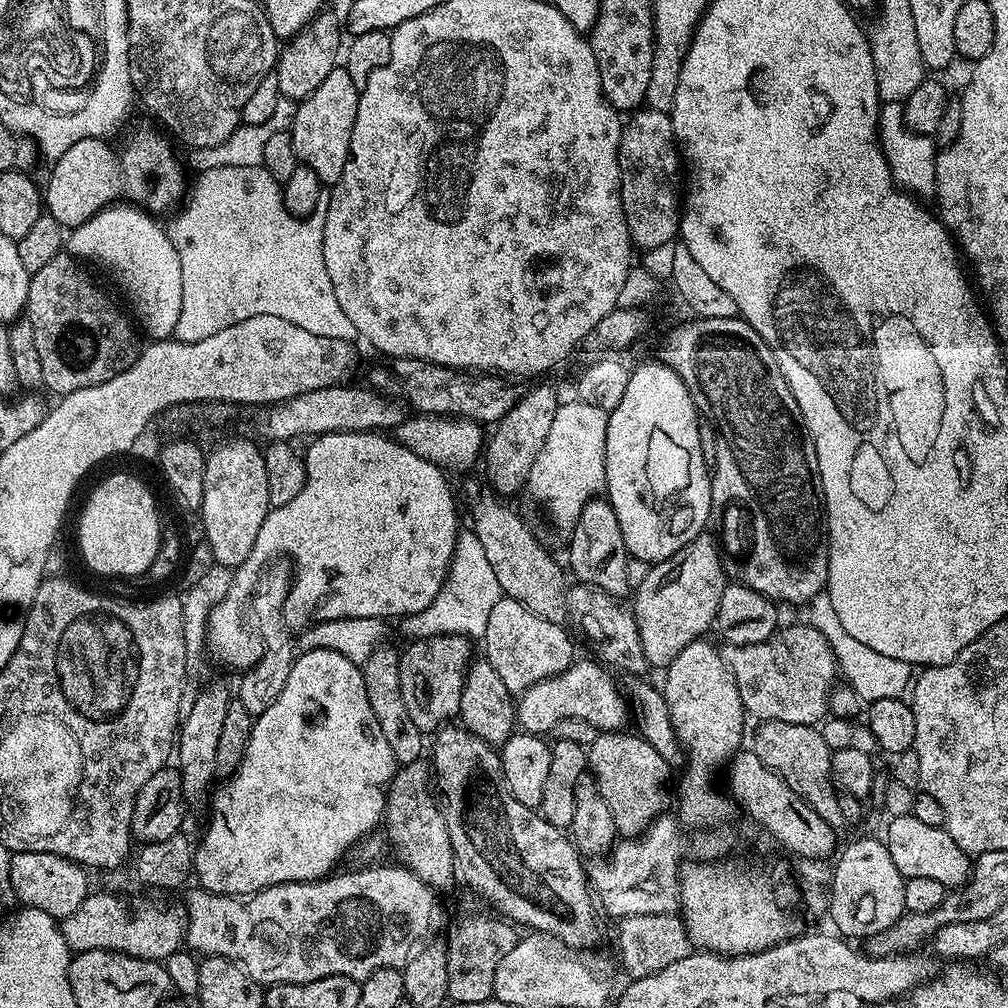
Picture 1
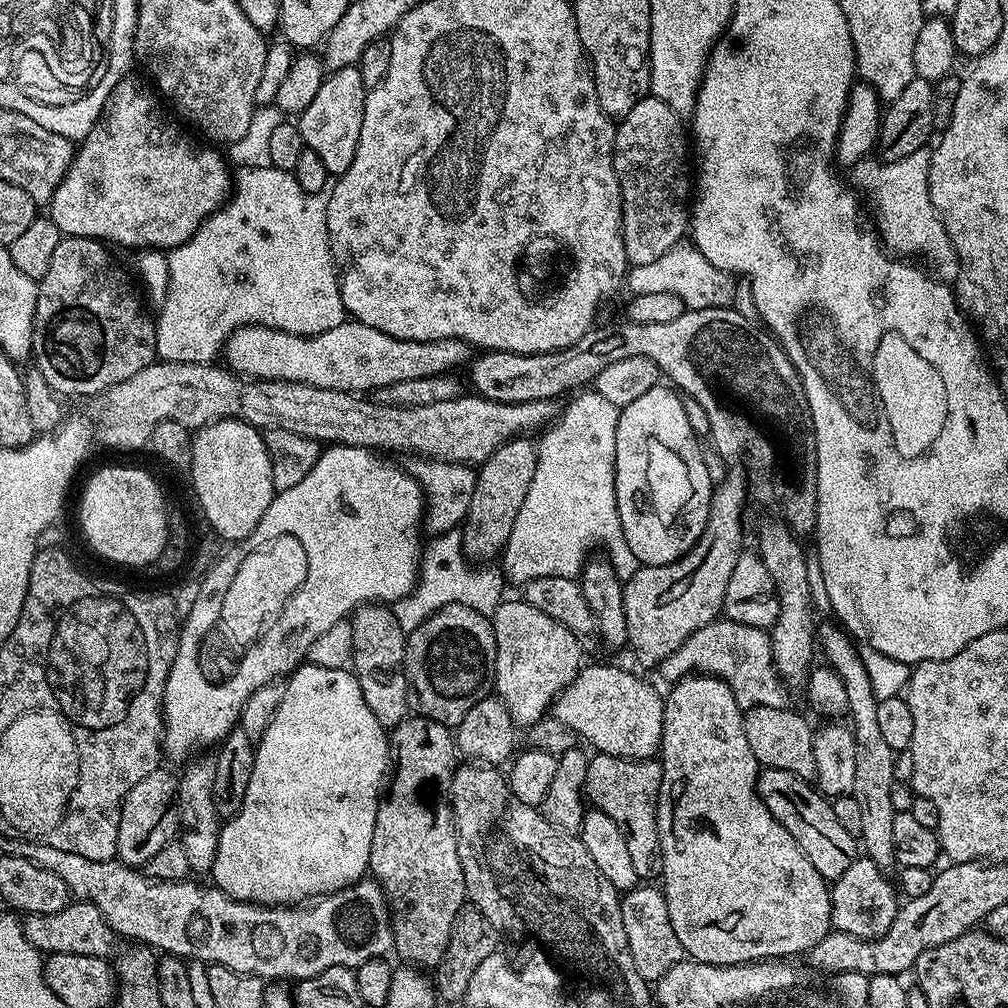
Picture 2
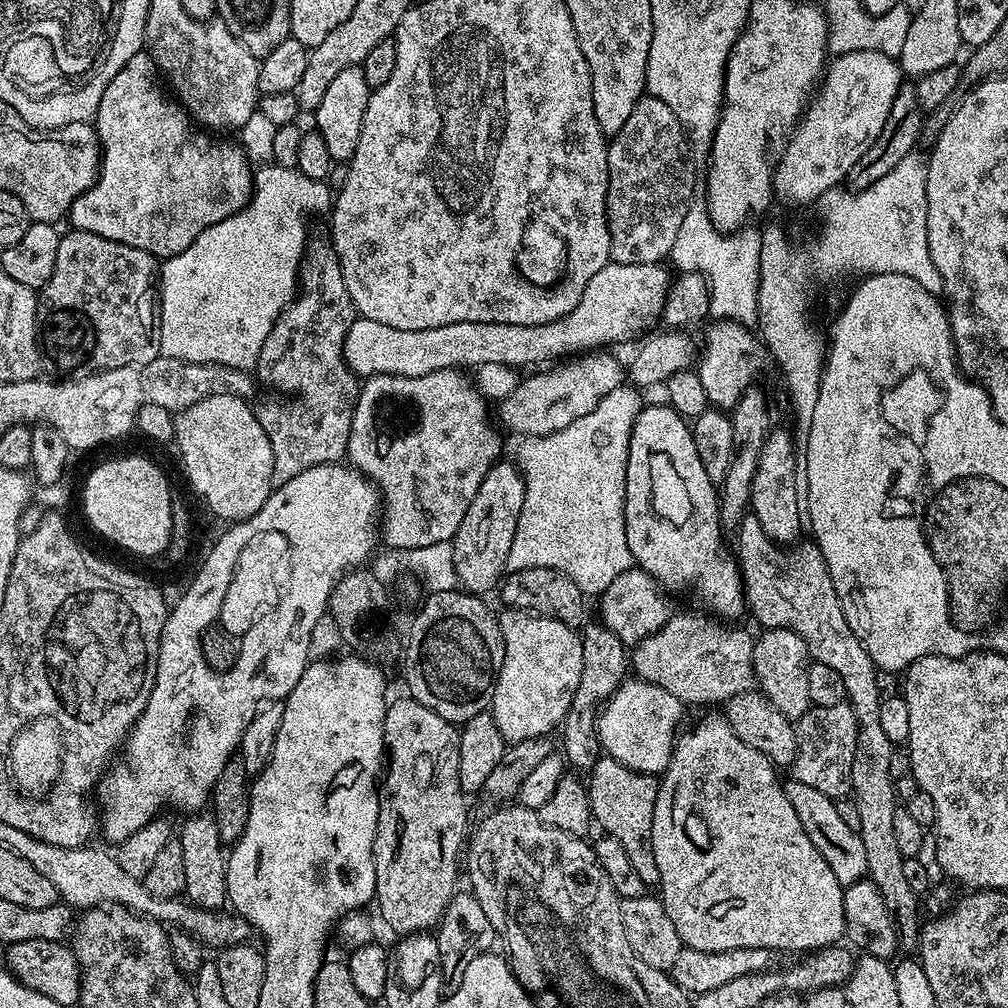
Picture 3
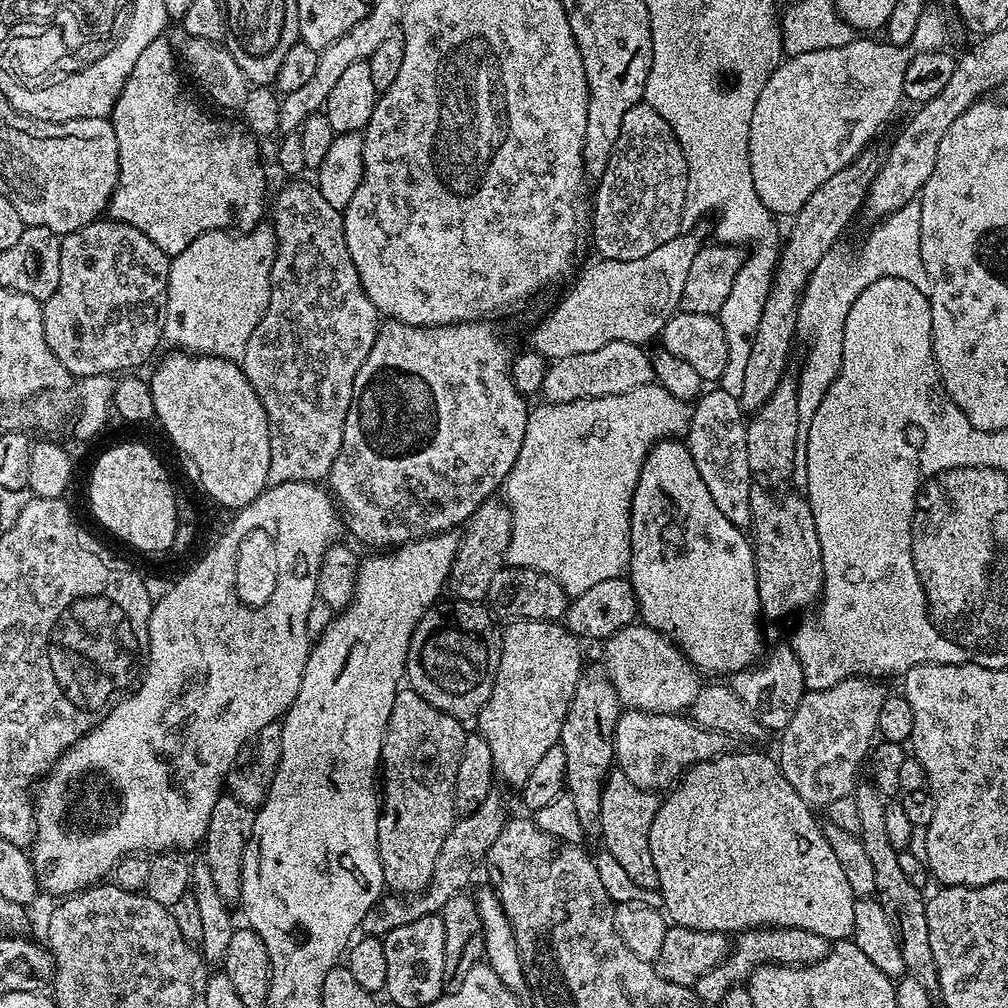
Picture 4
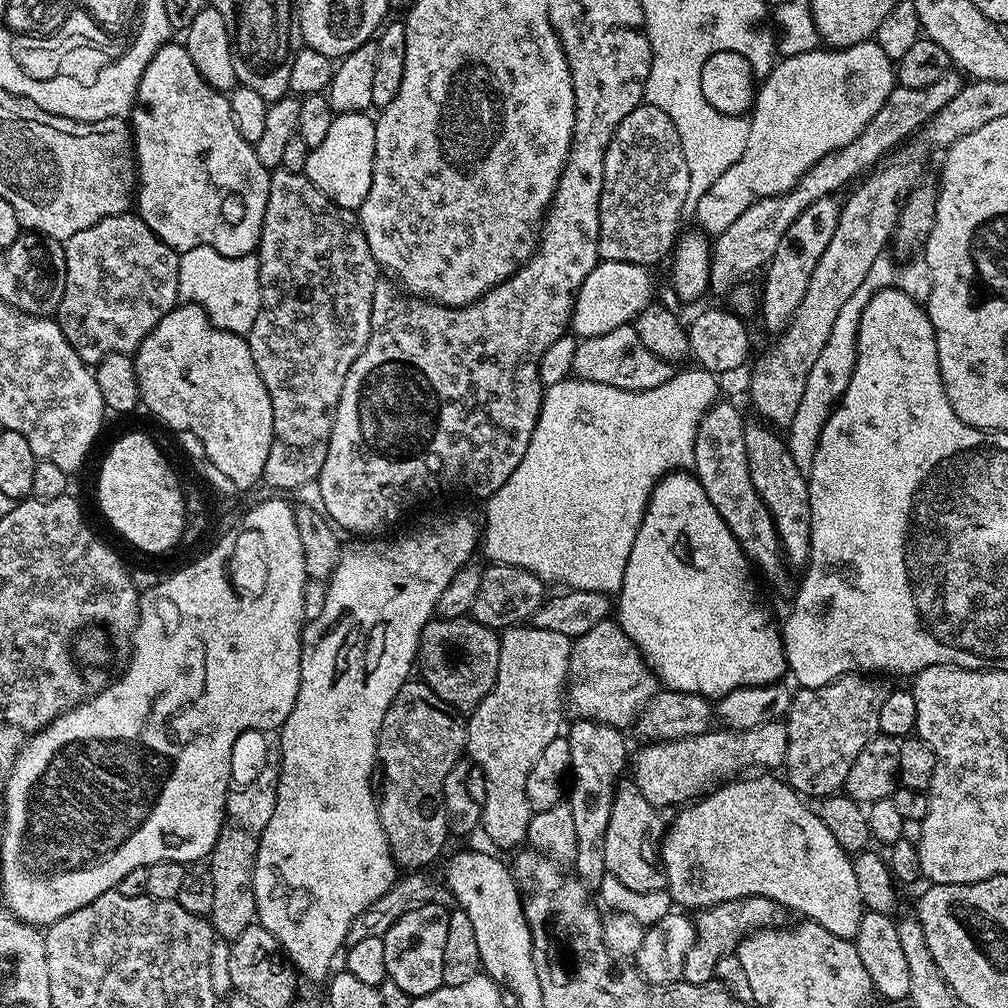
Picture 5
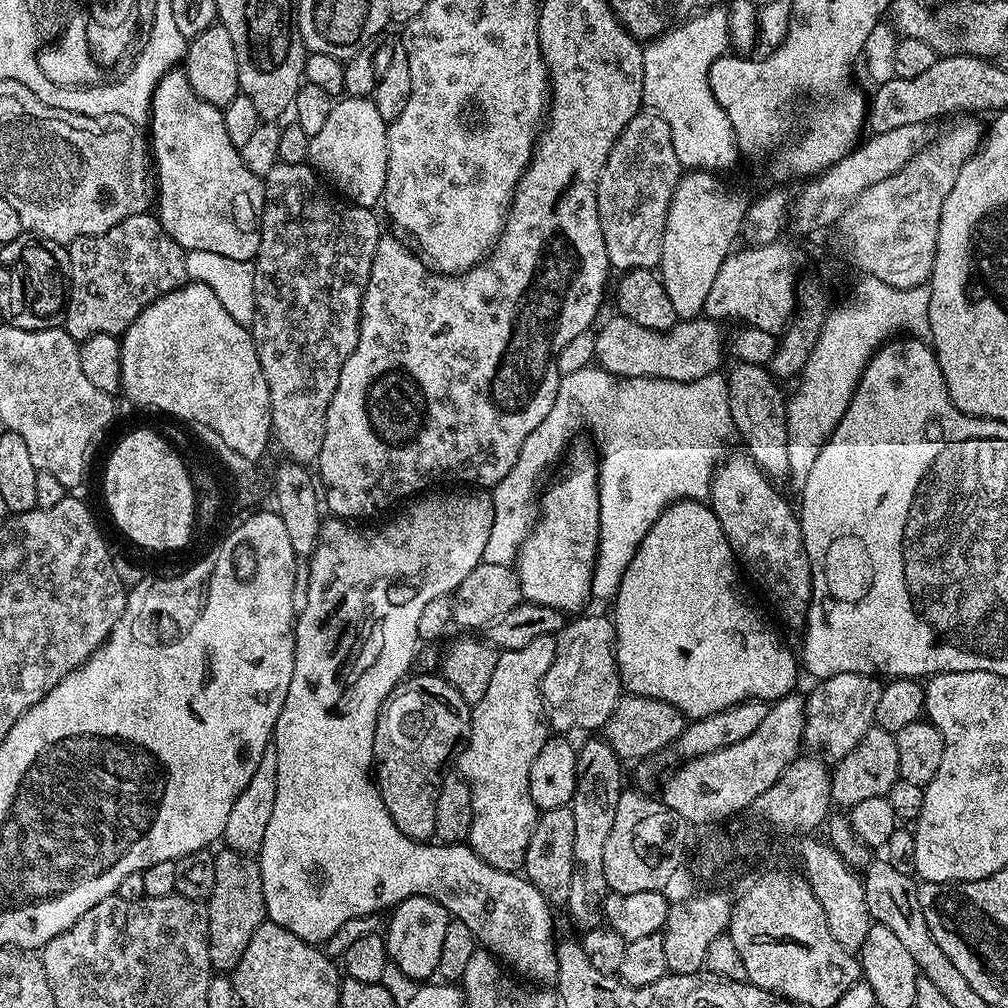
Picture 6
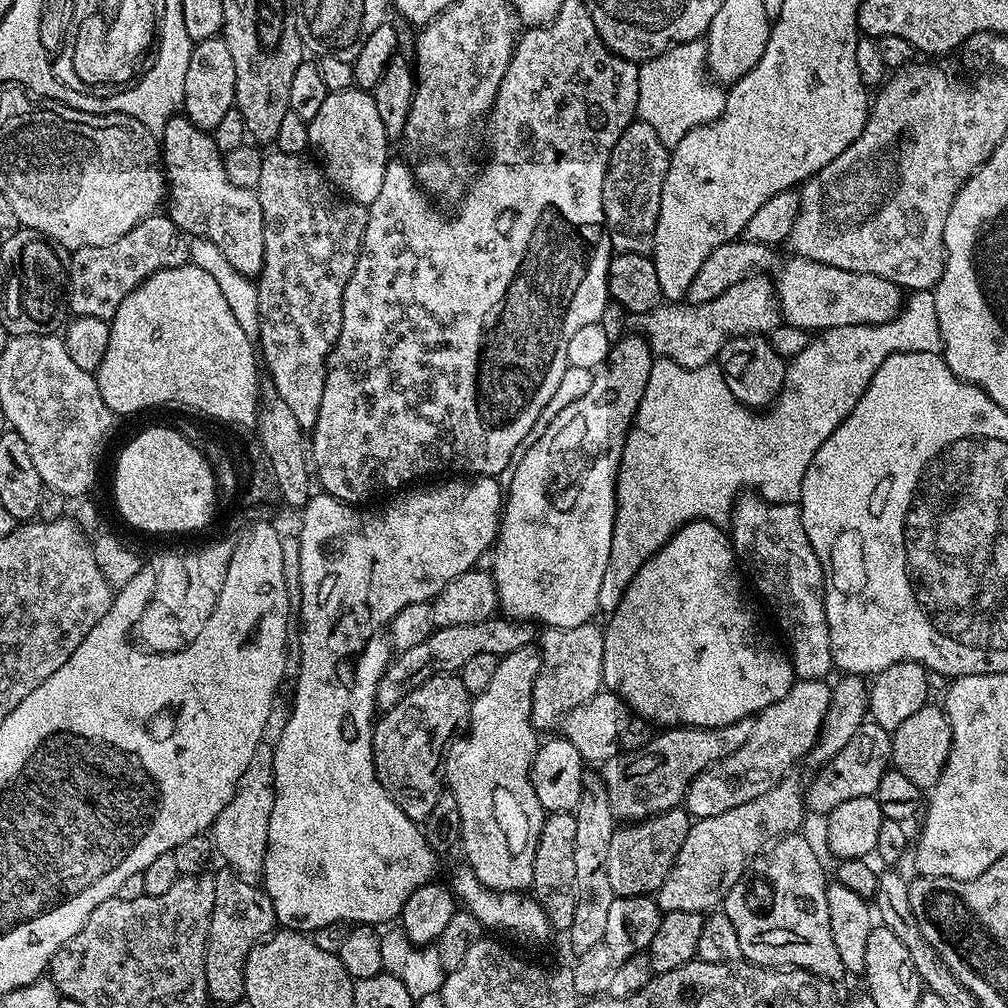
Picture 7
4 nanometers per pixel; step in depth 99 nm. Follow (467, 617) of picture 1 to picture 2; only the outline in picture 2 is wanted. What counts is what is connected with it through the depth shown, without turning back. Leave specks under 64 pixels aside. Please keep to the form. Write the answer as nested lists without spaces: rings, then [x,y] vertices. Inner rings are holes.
[[[463,531],[441,532],[429,540],[432,541],[429,544],[427,541],[422,548],[420,575],[415,588],[410,595],[403,596],[391,605],[394,618],[398,618],[398,626],[402,626],[404,633],[410,633],[422,626],[422,622],[426,622],[430,614],[442,610],[442,606],[461,604],[485,614],[495,612],[505,595],[504,588],[506,589],[501,569],[496,566],[477,566],[469,559],[464,553]]]

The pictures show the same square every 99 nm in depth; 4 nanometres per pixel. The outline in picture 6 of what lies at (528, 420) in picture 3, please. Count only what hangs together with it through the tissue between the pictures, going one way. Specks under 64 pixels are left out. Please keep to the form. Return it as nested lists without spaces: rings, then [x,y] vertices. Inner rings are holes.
[[[612,314],[602,324],[600,332],[595,333],[595,363],[612,376],[694,382],[712,372],[720,372],[720,363],[726,357],[726,336],[720,333],[721,325],[707,318],[677,319],[675,326],[662,332],[638,326],[638,322],[630,322],[630,318],[619,314]]]

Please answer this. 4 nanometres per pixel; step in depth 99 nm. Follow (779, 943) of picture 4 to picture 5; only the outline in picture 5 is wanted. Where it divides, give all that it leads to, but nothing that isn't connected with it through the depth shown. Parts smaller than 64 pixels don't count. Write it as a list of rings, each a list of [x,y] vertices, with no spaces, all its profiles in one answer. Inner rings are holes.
[[[747,896],[741,900],[731,900],[715,904],[697,911],[694,916],[696,941],[690,946],[690,954],[686,954],[683,983],[708,984],[716,975],[718,962],[724,956],[731,956],[746,936],[758,928],[775,928],[785,923],[785,909],[770,898]]]

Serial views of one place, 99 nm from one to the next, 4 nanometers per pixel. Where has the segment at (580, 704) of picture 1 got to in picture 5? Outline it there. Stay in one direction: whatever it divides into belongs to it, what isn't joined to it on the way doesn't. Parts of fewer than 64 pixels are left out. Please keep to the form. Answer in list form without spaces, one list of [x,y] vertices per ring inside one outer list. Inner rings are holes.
[[[783,719],[771,720],[745,732],[716,731],[709,730],[694,738],[641,743],[641,748],[630,756],[630,778],[642,790],[642,798],[658,809],[675,809],[711,792],[721,782],[739,777],[745,770],[776,770],[784,763],[787,726]]]

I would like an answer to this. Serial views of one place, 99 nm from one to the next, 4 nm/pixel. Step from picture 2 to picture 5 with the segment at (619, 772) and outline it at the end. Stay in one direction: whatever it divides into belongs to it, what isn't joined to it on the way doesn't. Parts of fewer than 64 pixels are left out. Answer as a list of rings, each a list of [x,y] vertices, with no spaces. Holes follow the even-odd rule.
[[[624,778],[616,785],[614,806],[610,806],[610,826],[606,826],[606,866],[608,875],[619,878],[630,890],[658,890],[664,888],[664,865],[660,862],[660,845],[666,831],[666,820],[663,820],[661,809],[655,808],[646,798],[642,798],[642,790],[631,778]]]

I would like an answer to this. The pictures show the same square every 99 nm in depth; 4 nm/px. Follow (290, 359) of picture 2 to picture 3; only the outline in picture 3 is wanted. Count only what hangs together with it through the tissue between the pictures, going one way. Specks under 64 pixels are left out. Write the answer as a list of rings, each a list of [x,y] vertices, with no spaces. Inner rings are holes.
[[[609,262],[609,264],[604,267],[602,270],[598,270],[598,274],[594,274],[594,278],[590,278],[590,282],[586,282],[586,290],[582,290],[582,298],[578,298],[578,306],[574,306],[574,310],[570,310],[570,314],[566,314],[562,318],[558,318],[554,322],[546,322],[545,324],[539,324],[538,326],[514,326],[513,324],[499,324],[498,322],[450,322],[450,326],[434,326],[430,330],[394,330],[394,326],[385,326],[383,322],[374,322],[370,318],[366,318],[365,316],[360,316],[359,318],[353,320],[352,325],[350,326],[350,330],[346,334],[346,342],[344,343],[344,361],[348,363],[348,368],[350,371],[356,373],[357,377],[367,378],[370,376],[377,376],[378,374],[398,374],[399,376],[421,376],[422,374],[430,374],[431,372],[437,372],[438,370],[446,370],[447,368],[454,368],[457,370],[475,370],[479,364],[485,364],[486,362],[498,362],[499,364],[505,364],[506,366],[510,366],[511,368],[515,368],[517,370],[528,370],[533,366],[548,366],[553,362],[561,361],[563,358],[573,357],[575,354],[584,354],[591,350],[602,350],[607,346],[612,346],[608,344],[620,344],[623,340],[632,340],[635,336],[643,337],[645,333],[649,330],[655,329],[657,327],[658,321],[663,317],[664,314],[664,303],[666,302],[666,294],[668,293],[668,285],[670,283],[670,275],[668,276],[668,272],[664,269],[665,265],[663,263],[658,264],[614,264]]]

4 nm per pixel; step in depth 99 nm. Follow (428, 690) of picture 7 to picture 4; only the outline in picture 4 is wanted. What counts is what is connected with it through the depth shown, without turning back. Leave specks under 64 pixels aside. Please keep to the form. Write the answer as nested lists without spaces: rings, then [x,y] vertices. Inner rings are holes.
[[[411,687],[399,689],[390,710],[380,751],[382,803],[378,818],[378,850],[385,885],[396,894],[419,894],[430,882],[442,842],[456,825],[454,786],[458,778],[465,725],[430,706]]]

